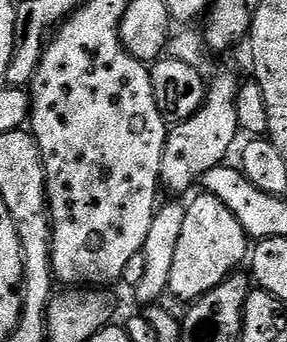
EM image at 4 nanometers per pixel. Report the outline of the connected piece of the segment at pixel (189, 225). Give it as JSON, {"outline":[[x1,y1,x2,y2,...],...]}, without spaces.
{"outline":[[199,196,187,202,186,223,180,225,178,247,174,247,174,267,170,267,168,292,185,303,206,295,233,276,250,253,250,238,238,219,216,197]]}

